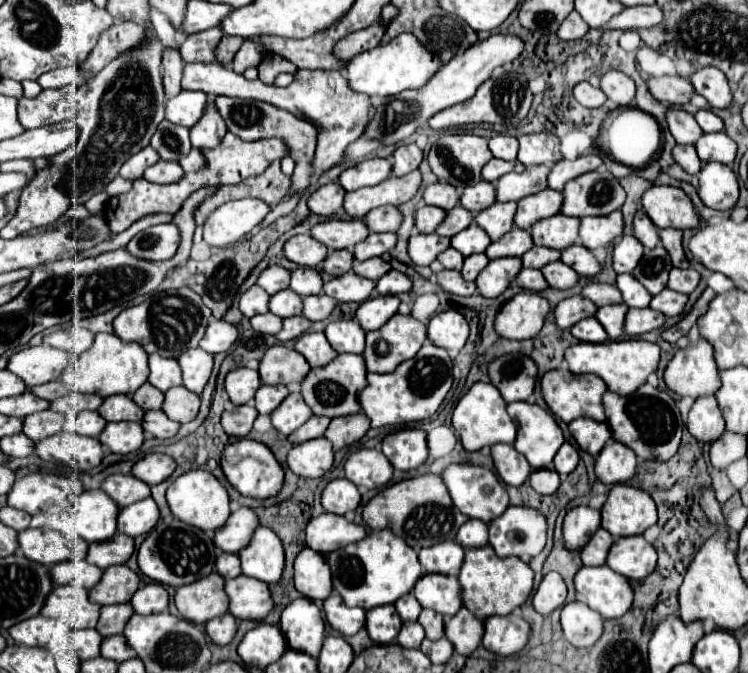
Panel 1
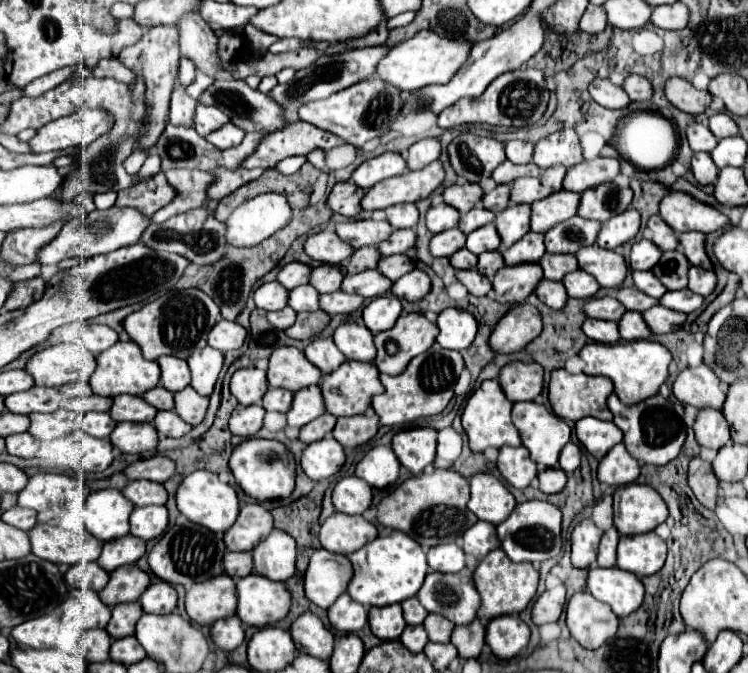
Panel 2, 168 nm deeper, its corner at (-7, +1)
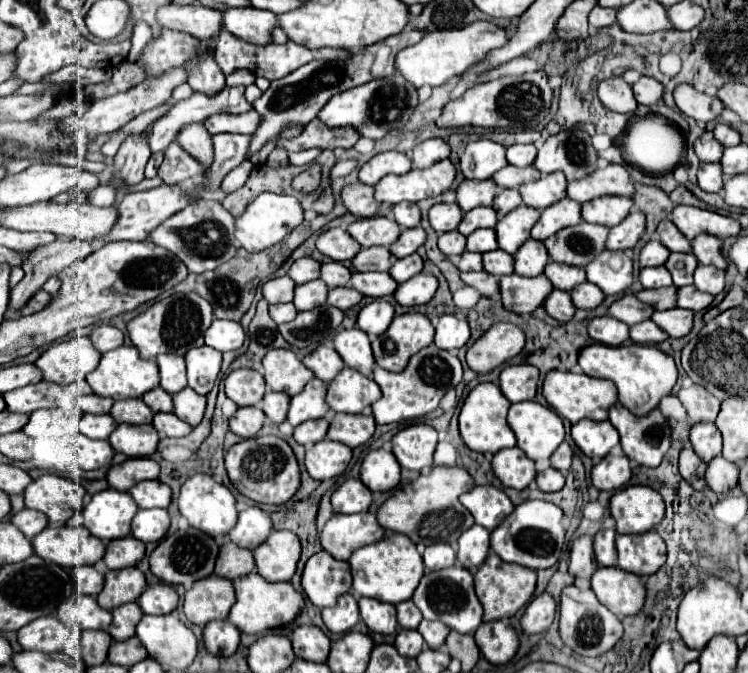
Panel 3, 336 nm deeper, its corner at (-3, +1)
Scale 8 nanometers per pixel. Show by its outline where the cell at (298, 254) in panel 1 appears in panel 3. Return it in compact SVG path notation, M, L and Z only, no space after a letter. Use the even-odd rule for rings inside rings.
M331 228L331 230L323 232L317 240L317 248L319 248L319 252L323 252L325 256L329 256L331 260L337 260L337 262L351 260L361 250L359 242L353 240L349 236L349 232L343 228Z

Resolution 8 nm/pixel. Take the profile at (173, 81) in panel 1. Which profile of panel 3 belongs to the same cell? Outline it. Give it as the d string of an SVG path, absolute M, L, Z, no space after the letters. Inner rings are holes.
M193 124L185 130L181 130L181 136L177 136L177 144L189 152L205 170L213 164L213 140L205 126Z

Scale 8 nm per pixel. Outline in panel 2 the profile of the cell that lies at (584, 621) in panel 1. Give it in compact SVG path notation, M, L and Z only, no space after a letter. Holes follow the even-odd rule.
M577 592L567 602L567 626L583 648L595 650L615 636L619 618L605 602L595 600L589 592Z

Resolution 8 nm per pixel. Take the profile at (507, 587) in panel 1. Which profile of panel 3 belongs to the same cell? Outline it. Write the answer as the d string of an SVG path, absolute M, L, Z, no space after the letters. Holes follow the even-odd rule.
M491 552L475 574L475 592L485 610L483 622L511 618L519 608L523 608L531 600L535 592L535 582L537 582L537 574L533 570L517 564L505 564L503 560L499 560L495 552Z

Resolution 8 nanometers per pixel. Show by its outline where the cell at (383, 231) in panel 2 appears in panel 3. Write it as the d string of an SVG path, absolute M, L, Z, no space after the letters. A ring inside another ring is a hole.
M373 216L373 218L359 218L349 228L349 234L361 244L361 246L391 246L399 234L401 228L395 220L389 220L385 216Z

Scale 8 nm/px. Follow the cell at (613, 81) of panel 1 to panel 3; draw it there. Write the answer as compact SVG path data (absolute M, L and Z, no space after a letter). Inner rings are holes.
M643 76L637 84L633 84L633 92L635 92L635 98L639 104L653 106L663 98L663 84L657 82L655 78Z

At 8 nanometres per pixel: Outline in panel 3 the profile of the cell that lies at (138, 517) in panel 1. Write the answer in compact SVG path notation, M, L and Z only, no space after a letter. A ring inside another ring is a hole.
M139 510L131 524L131 534L141 542L159 542L169 530L167 510Z

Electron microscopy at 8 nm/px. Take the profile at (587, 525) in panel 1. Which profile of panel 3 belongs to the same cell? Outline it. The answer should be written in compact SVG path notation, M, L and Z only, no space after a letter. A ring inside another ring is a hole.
M581 536L571 546L569 574L573 578L589 580L595 570L597 570L597 562L595 562L595 554L593 554L593 540L589 536Z

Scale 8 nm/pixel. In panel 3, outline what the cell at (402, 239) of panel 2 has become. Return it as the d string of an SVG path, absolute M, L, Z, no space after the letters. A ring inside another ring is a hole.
M421 226L403 230L401 236L399 236L399 240L391 246L391 252L393 252L395 258L405 258L405 256L417 252L417 248L423 246L425 238L427 238L427 234L425 234L425 230Z

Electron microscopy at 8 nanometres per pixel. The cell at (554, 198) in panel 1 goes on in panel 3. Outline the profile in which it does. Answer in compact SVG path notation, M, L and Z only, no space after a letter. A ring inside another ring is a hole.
M559 200L557 204L549 206L543 210L541 218L537 220L537 224L531 230L531 238L535 240L547 240L549 236L553 236L555 232L567 228L567 226L575 226L581 224L581 204L573 202L573 200Z

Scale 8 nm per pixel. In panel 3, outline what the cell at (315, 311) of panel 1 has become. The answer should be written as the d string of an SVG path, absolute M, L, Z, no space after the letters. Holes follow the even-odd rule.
M343 286L343 288L333 288L333 290L329 292L327 302L333 304L333 306L337 306L337 308L341 308L341 310L349 310L351 306L359 304L361 298L363 298L361 292L357 292L355 288Z

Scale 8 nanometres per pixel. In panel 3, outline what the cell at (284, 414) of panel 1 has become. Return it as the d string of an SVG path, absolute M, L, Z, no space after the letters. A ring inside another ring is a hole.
M313 378L303 392L291 398L287 420L293 426L299 426L305 420L311 418L323 418L329 412L329 404L325 400L327 384L323 384L319 378Z

